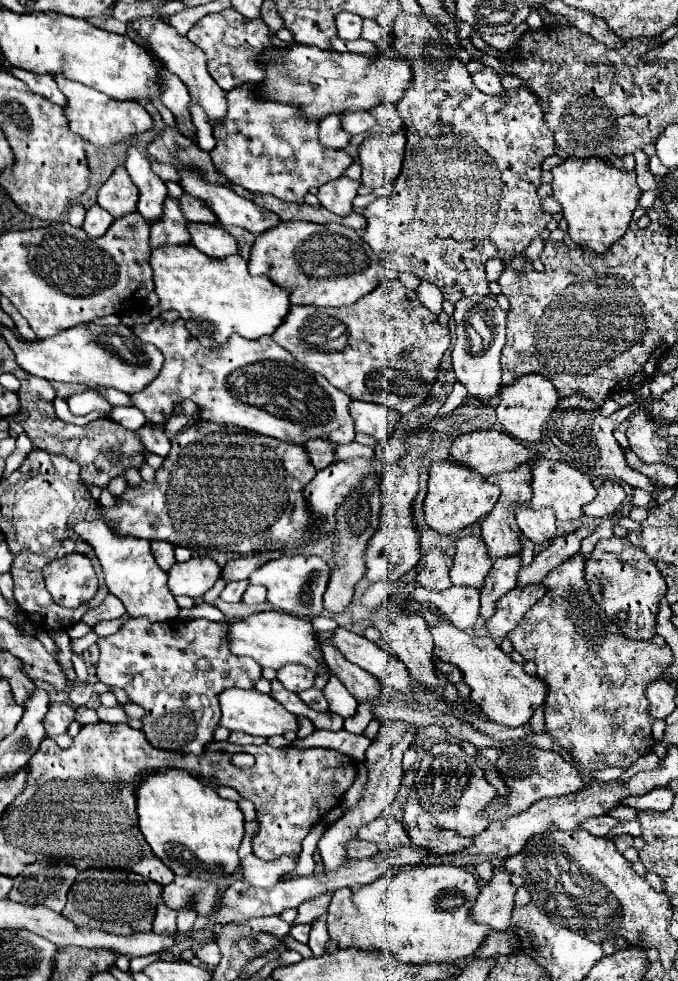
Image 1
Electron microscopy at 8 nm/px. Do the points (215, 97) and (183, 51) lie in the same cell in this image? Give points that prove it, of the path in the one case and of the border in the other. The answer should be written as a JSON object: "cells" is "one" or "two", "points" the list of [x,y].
{"cells":"one","points":[[207,91]]}

